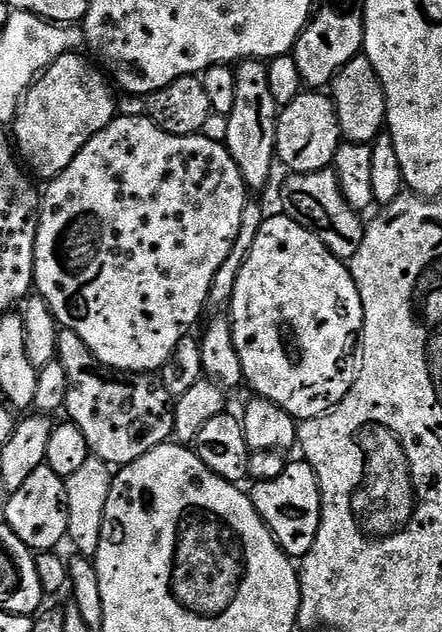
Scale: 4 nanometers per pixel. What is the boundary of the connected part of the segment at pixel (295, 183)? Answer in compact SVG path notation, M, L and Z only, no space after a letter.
M334 170L317 173L294 173L286 176L283 183L282 210L293 221L297 221L309 233L313 233L339 259L349 261L361 249L365 230L364 220L359 220L360 212L351 207L342 195L342 187Z

